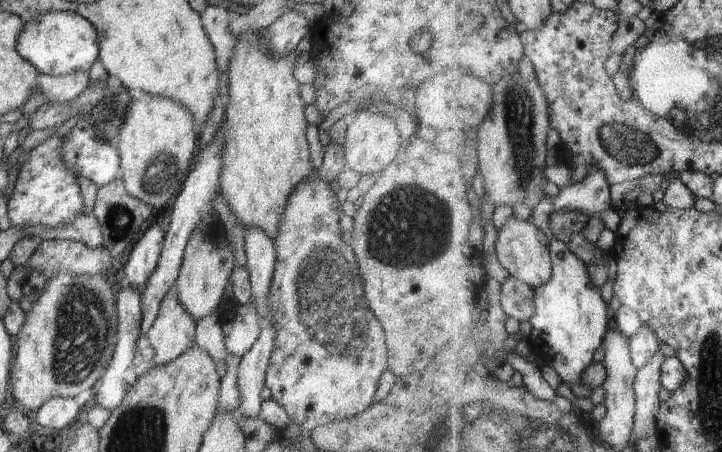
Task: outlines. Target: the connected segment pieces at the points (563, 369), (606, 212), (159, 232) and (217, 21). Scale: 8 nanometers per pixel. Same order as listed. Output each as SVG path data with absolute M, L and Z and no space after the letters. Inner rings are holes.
M558 237L551 241L551 257L554 267L551 281L542 288L534 289L537 311L534 318L529 320L533 328L527 340L530 351L538 357L538 362L552 365L565 384L582 384L583 374L592 366L596 352L605 344L607 334L614 324L616 306L608 304L607 299L603 297L603 289L593 282L587 262L572 250L566 241Z
M598 165L597 168L591 169L583 181L561 190L552 203L555 210L579 210L588 213L591 218L601 216L607 222L607 228L618 234L624 216L612 206L612 192L610 192L612 186L608 175Z
M149 225L132 247L128 263L124 268L125 281L137 291L141 292L146 281L155 271L163 249L164 237L165 231L160 225Z
M208 5L200 15L202 26L206 31L208 40L212 43L216 53L216 64L221 73L226 73L228 63L236 44L237 38L229 33L229 24L233 15L222 7Z

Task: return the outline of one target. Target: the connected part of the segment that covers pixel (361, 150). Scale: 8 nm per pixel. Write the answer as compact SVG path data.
M358 109L356 117L347 126L347 137L343 144L345 168L361 176L380 174L396 158L405 136L388 115L371 109Z

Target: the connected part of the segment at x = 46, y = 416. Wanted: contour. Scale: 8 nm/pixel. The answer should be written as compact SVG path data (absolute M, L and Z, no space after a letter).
M52 398L34 414L34 422L50 430L62 430L75 422L80 406L75 398Z

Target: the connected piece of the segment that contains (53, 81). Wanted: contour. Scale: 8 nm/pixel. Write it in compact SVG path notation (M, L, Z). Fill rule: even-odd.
M74 71L70 74L50 76L39 73L37 83L47 100L65 103L74 100L89 83L88 71Z

